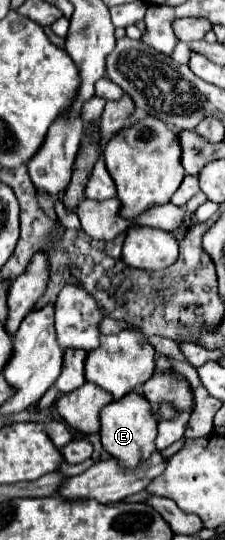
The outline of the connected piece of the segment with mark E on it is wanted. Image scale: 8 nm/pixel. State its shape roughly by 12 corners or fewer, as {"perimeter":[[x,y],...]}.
{"perimeter":[[143,394],[99,412],[103,448],[125,468],[155,448],[157,422]]}

